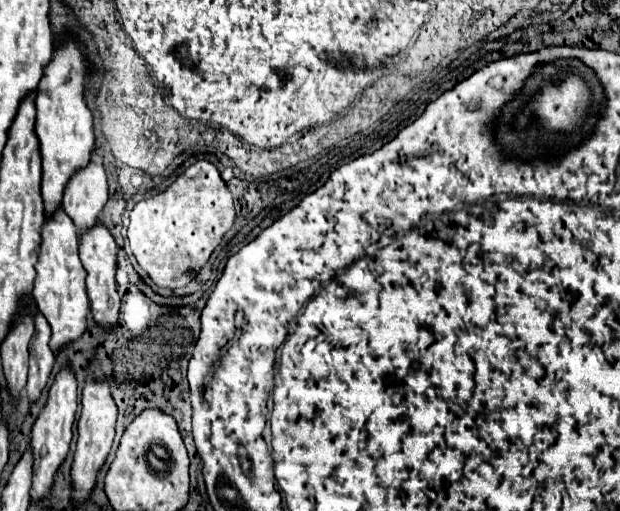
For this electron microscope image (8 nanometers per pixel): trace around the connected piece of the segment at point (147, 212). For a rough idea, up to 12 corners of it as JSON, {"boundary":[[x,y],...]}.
{"boundary":[[197,160],[135,204],[127,238],[161,288],[197,276],[233,196]]}

